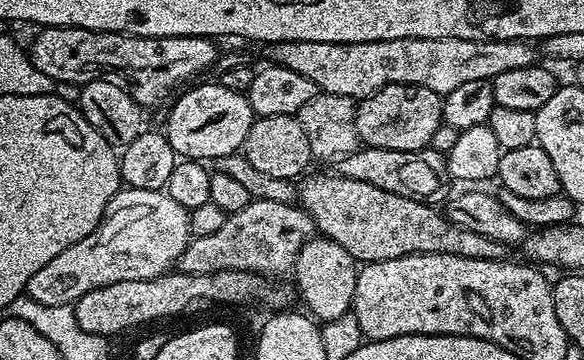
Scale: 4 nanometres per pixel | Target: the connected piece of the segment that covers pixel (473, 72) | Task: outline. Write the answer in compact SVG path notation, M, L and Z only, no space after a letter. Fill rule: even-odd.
M390 39L389 41L369 41L368 43L326 43L325 41L289 41L273 43L266 48L272 64L293 69L293 73L301 73L301 77L309 77L319 86L320 92L328 95L344 95L356 101L380 91L385 85L394 83L412 83L425 85L425 89L433 89L444 96L468 81L495 79L497 73L505 73L508 69L525 69L536 66L535 51L530 42L522 39Z

